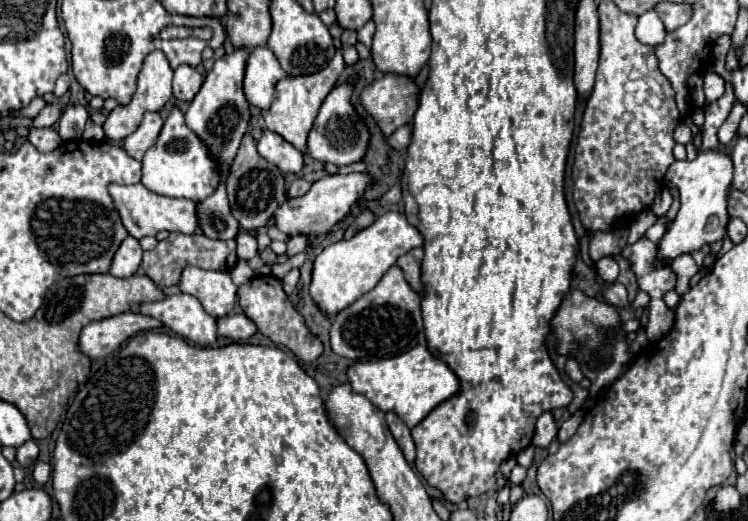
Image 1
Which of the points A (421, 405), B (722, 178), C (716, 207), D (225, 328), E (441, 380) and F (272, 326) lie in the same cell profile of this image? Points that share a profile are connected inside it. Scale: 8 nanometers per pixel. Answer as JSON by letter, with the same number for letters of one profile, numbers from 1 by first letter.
{"A":1,"B":2,"C":2,"D":3,"E":1,"F":4}

